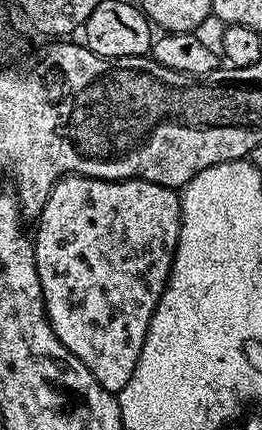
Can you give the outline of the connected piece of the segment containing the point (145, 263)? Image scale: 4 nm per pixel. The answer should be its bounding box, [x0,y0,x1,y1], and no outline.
[32,176,182,393]

